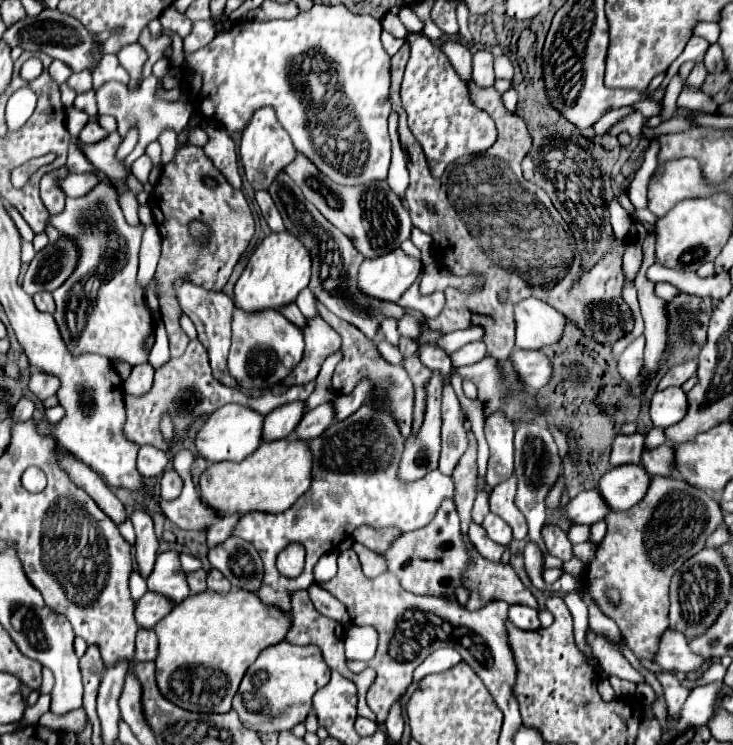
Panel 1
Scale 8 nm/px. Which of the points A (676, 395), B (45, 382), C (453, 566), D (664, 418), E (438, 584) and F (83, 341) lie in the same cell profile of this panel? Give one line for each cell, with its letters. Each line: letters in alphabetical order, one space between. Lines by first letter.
A D
B
C E
F

